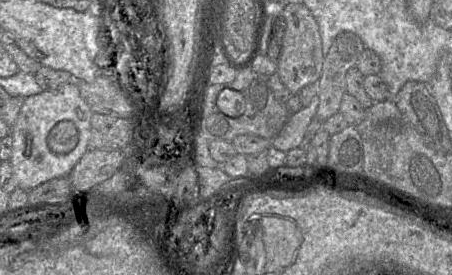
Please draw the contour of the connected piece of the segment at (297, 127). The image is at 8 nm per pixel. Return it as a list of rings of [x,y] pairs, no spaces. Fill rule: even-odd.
[[[316,95],[311,100],[309,106],[303,107],[297,113],[290,114],[283,128],[272,139],[270,146],[283,152],[301,146],[307,127],[315,117],[318,105],[319,96]]]

